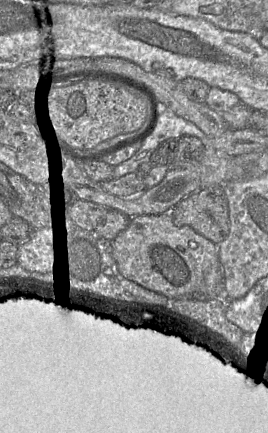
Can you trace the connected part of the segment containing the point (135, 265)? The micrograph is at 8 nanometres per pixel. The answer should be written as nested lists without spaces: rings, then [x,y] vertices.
[[[170,212],[130,218],[128,226],[112,240],[112,255],[125,278],[168,298],[191,298],[205,283],[205,271],[220,262],[217,244],[190,226],[176,226]]]

